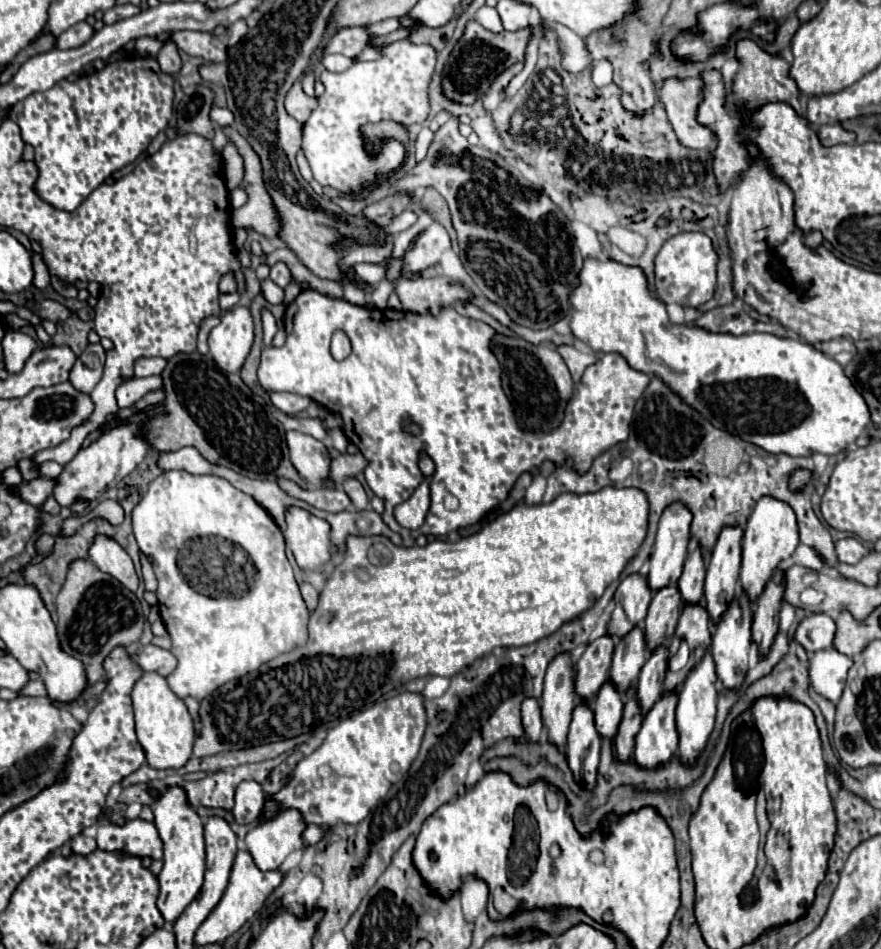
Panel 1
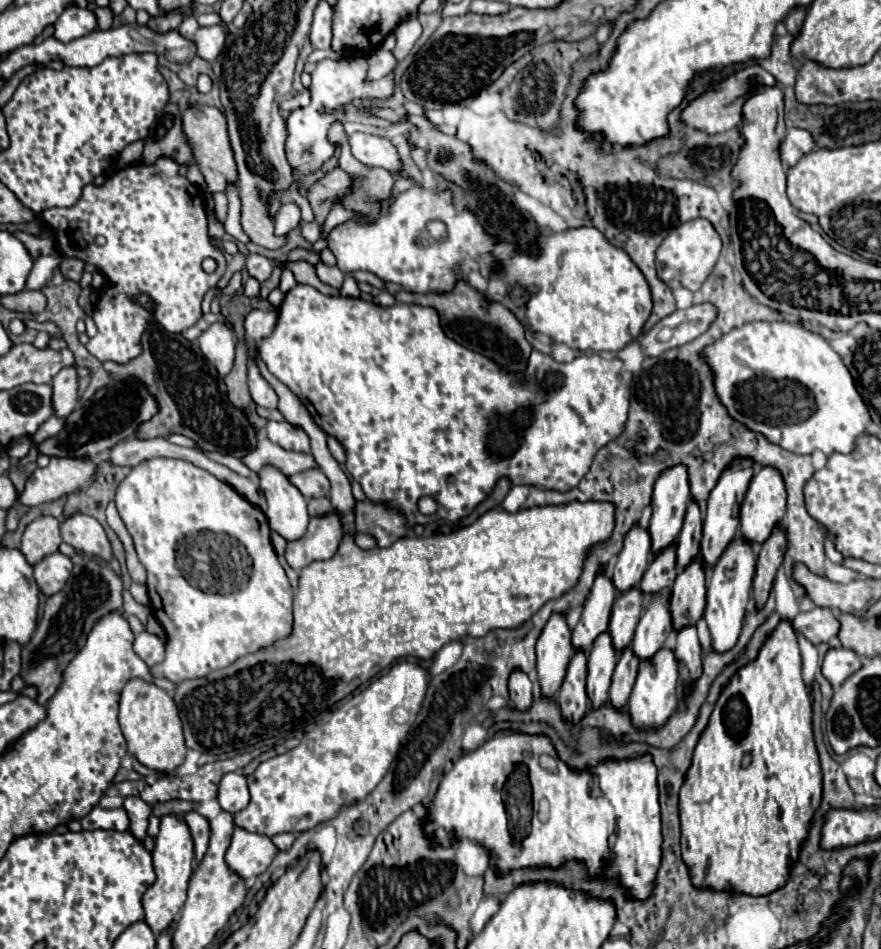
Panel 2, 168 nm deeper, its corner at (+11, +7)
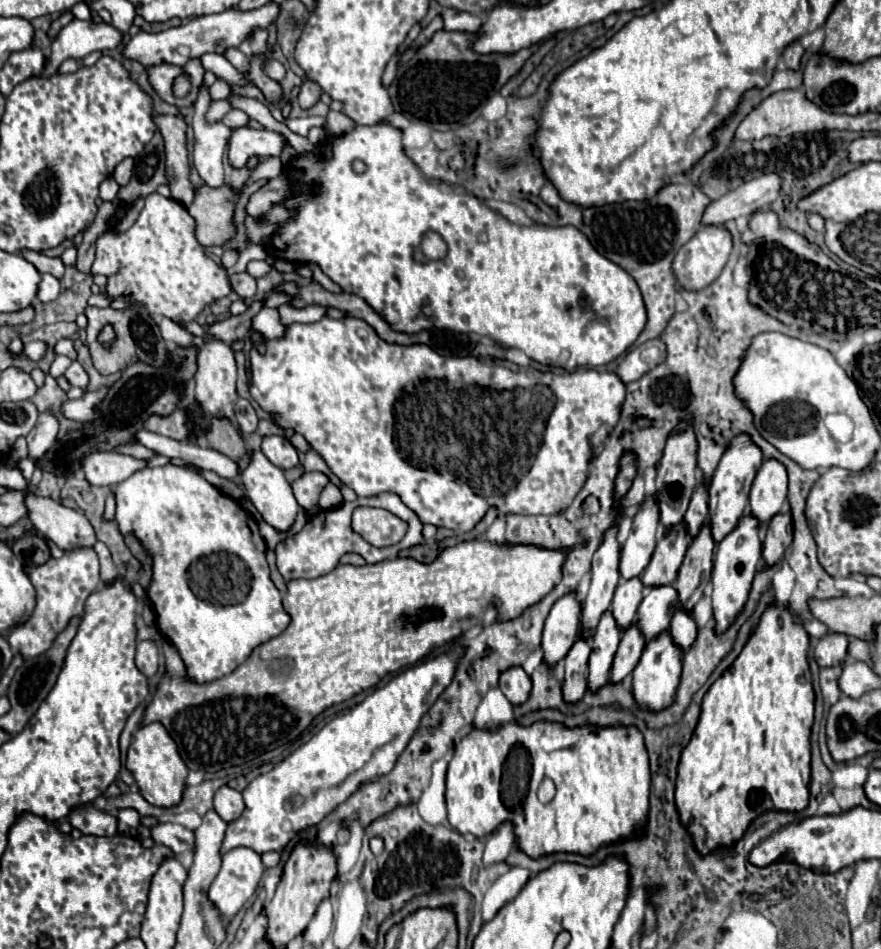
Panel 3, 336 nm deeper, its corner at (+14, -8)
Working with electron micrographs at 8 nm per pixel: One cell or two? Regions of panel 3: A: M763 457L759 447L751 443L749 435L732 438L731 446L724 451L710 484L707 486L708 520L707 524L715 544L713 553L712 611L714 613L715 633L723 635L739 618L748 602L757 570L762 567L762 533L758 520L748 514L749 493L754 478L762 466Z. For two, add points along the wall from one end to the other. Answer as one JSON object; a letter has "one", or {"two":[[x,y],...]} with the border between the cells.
{"A":{"two":[[747,513],[728,534],[715,544]]}}

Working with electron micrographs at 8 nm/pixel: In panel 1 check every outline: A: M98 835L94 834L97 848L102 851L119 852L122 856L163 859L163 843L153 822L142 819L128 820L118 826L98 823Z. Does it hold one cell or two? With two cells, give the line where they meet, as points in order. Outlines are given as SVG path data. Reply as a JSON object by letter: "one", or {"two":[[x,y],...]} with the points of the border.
{"A":"one"}

